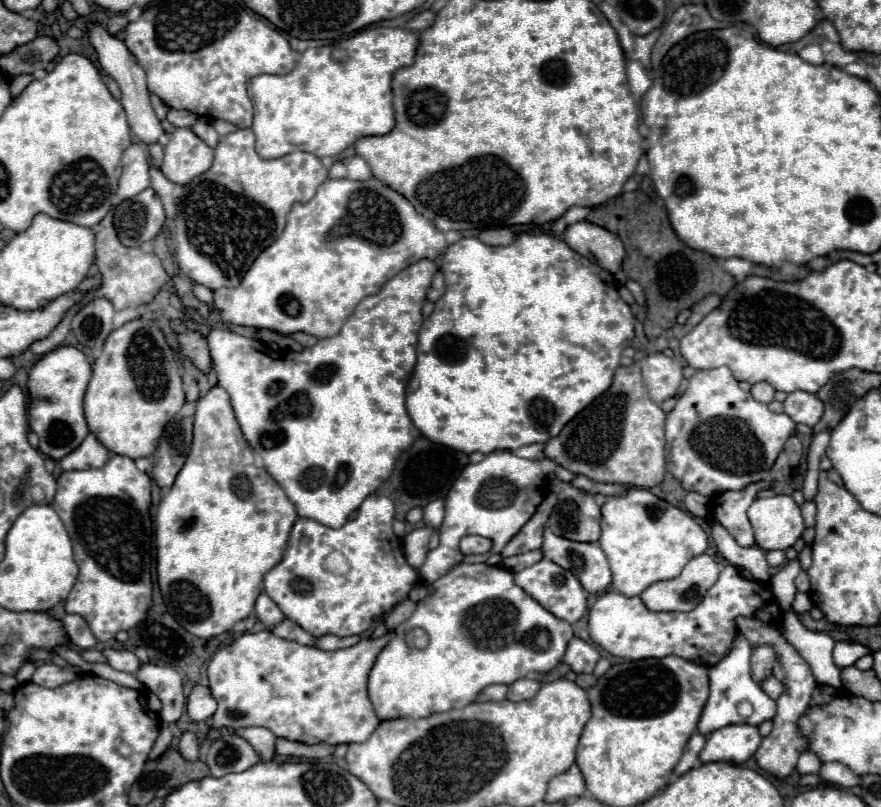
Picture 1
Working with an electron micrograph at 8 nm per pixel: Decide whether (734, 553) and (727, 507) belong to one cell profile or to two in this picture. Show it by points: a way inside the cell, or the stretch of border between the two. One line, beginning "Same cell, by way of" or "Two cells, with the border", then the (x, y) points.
Two cells, with the border (712, 518), (718, 519), (718, 522), (728, 530), (738, 544), (745, 547), (755, 545)

